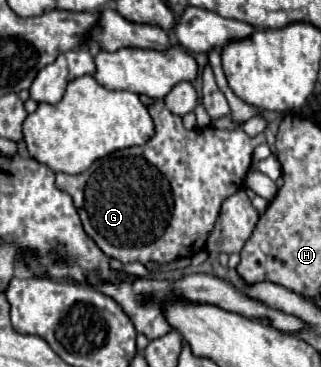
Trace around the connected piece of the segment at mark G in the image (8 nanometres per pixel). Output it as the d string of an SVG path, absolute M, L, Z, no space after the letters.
M162 99L148 107L148 111L154 119L156 135L146 145L114 151L104 159L94 161L90 169L78 175L56 173L56 187L72 197L84 231L108 257L120 259L122 263L170 263L204 251L224 199L244 187L244 179L252 163L252 151L260 143L266 143L264 133L250 137L242 129L224 131L214 127L196 127L188 131L182 125L182 117L172 115L172 111L164 107Z

